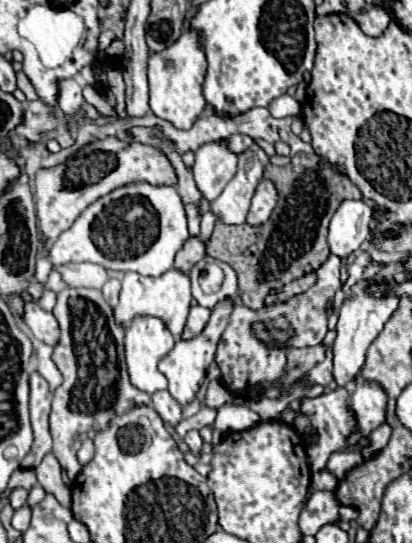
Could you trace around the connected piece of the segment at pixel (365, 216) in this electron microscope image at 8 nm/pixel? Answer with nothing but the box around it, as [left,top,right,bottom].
[330,200,374,258]

